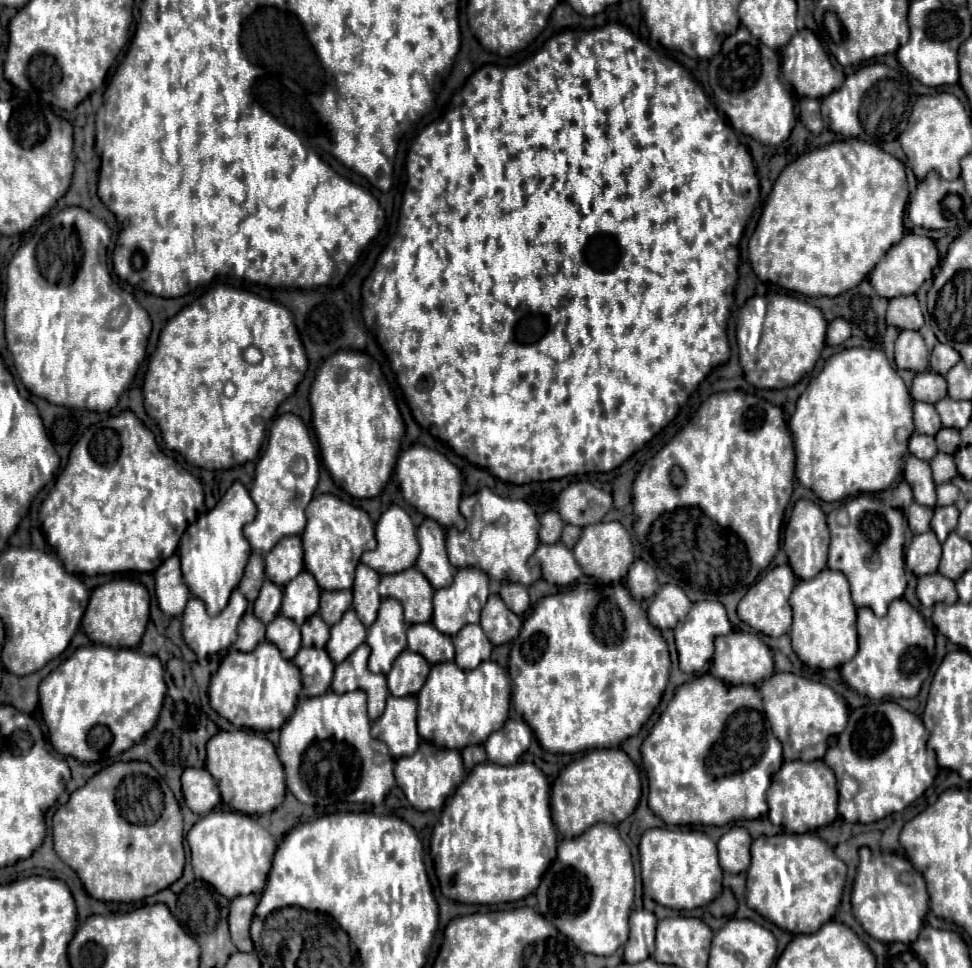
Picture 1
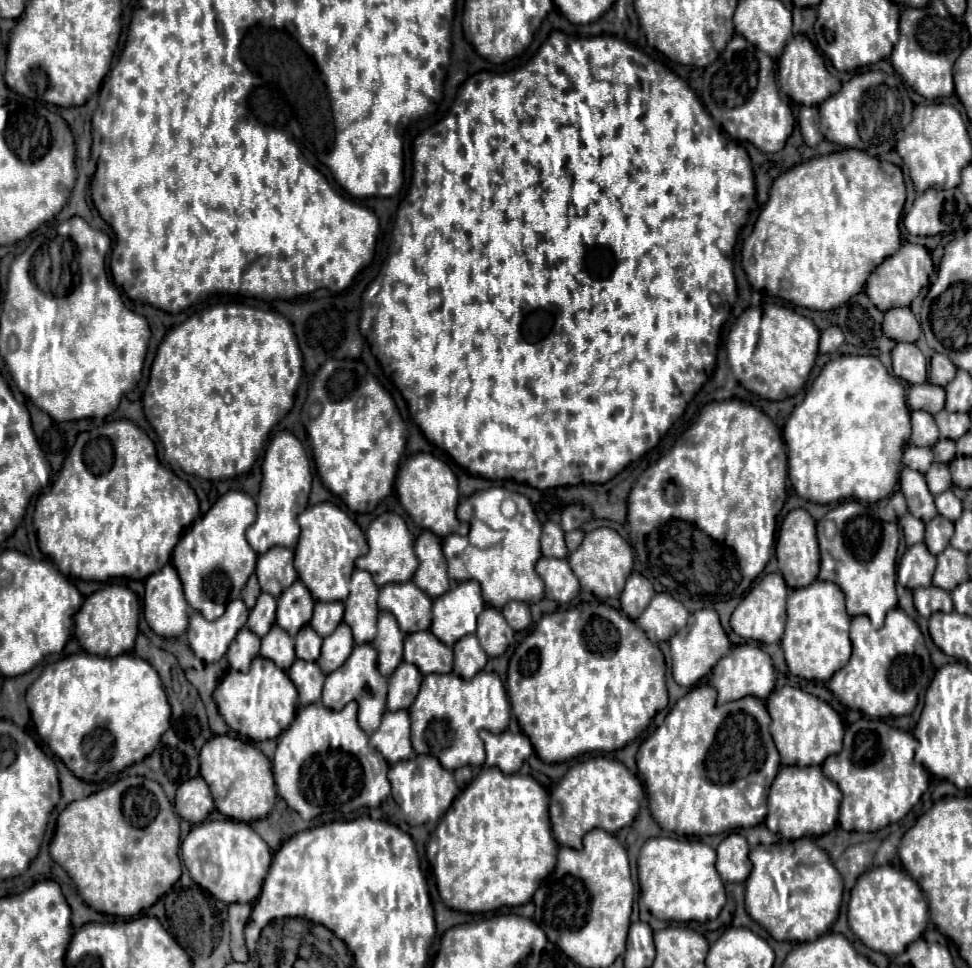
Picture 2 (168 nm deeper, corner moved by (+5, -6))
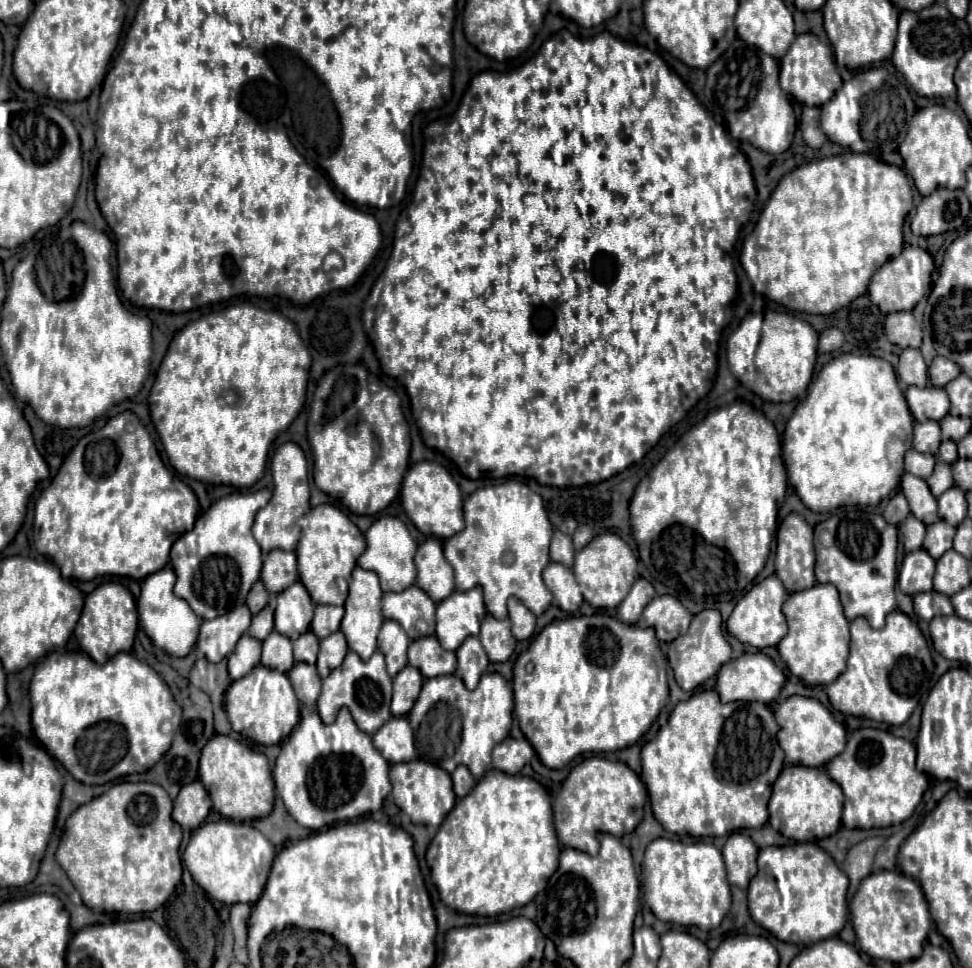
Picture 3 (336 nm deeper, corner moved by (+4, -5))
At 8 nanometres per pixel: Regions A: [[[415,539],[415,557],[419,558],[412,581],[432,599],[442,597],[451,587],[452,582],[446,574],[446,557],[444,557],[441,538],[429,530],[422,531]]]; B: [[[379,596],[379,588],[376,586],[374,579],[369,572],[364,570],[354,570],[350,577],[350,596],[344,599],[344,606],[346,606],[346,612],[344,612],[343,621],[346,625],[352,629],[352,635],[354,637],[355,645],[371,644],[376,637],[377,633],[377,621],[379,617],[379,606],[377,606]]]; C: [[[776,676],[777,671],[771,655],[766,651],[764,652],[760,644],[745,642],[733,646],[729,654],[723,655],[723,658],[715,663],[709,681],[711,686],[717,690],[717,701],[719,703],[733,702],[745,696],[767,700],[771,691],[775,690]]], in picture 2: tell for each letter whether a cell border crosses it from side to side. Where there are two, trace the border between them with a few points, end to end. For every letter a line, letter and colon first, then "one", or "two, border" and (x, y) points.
A: one
B: one
C: one

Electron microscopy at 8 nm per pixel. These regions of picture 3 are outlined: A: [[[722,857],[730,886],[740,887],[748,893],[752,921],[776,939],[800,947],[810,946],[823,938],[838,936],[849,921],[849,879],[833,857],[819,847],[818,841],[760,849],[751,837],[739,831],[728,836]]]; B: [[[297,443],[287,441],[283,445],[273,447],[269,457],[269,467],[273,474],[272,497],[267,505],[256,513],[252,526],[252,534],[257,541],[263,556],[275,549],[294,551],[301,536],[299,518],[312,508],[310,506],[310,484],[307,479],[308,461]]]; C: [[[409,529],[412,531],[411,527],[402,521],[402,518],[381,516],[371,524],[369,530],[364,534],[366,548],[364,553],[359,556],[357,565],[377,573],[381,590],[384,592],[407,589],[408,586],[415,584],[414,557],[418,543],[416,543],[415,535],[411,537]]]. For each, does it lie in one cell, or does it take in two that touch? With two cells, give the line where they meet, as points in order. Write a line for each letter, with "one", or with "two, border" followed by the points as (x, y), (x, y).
A: two, border (760, 849), (755, 860), (757, 865), (756, 873), (750, 879), (746, 890)
B: one
C: one

